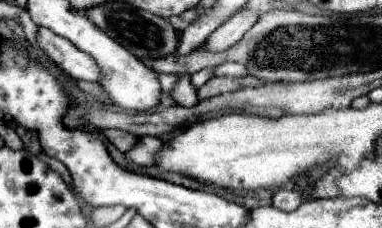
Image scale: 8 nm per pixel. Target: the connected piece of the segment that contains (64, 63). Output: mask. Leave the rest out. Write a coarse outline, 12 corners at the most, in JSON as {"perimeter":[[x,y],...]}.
{"perimeter":[[39,28],[39,44],[73,78],[101,82],[89,54]]}

